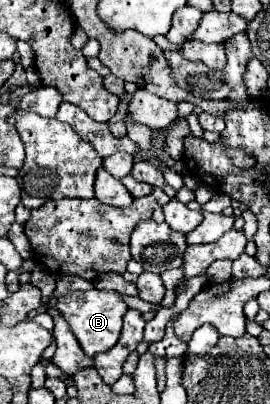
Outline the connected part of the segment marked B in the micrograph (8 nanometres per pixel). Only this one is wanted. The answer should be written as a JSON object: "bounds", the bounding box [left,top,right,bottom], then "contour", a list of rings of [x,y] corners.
{"bounds":[57,288,127,358],"contour":[[[93,288],[93,290],[87,290],[87,292],[71,292],[71,294],[61,296],[57,300],[57,310],[67,320],[69,328],[75,334],[77,342],[81,344],[83,352],[89,358],[93,358],[95,354],[107,352],[117,344],[121,324],[123,324],[123,314],[127,312],[127,304],[121,300],[119,292]]]}

